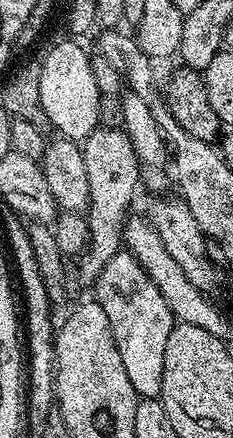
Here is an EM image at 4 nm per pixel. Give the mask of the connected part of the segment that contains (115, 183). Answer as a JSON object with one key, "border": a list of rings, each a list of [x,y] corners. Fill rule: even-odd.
{"border":[[[98,127],[86,137],[81,145],[83,164],[87,166],[87,187],[91,187],[87,218],[89,243],[81,265],[81,273],[89,279],[96,279],[103,267],[122,248],[125,222],[133,205],[133,192],[142,184],[140,165],[137,162],[131,139],[123,128],[106,129]]]}

